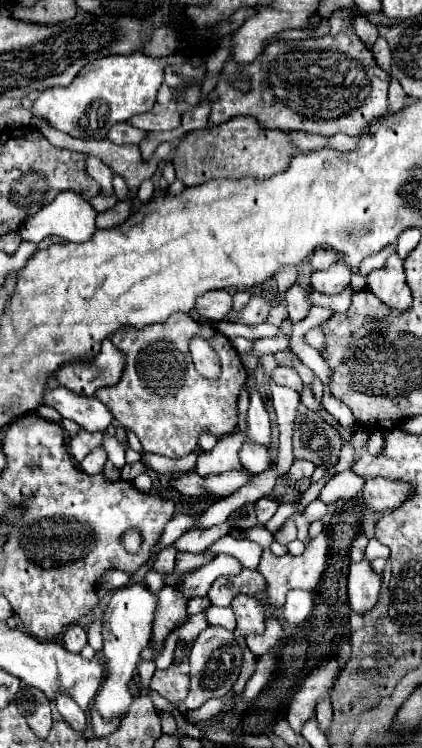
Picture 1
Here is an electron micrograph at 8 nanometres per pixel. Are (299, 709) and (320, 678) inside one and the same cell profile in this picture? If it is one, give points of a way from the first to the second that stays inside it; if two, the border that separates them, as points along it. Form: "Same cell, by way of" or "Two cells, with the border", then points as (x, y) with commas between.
Same cell, by way of (317, 692)

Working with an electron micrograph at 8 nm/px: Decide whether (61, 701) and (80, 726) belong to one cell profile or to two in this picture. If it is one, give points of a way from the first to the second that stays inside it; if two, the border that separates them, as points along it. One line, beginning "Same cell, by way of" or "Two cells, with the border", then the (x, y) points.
Same cell, by way of (72, 712)

